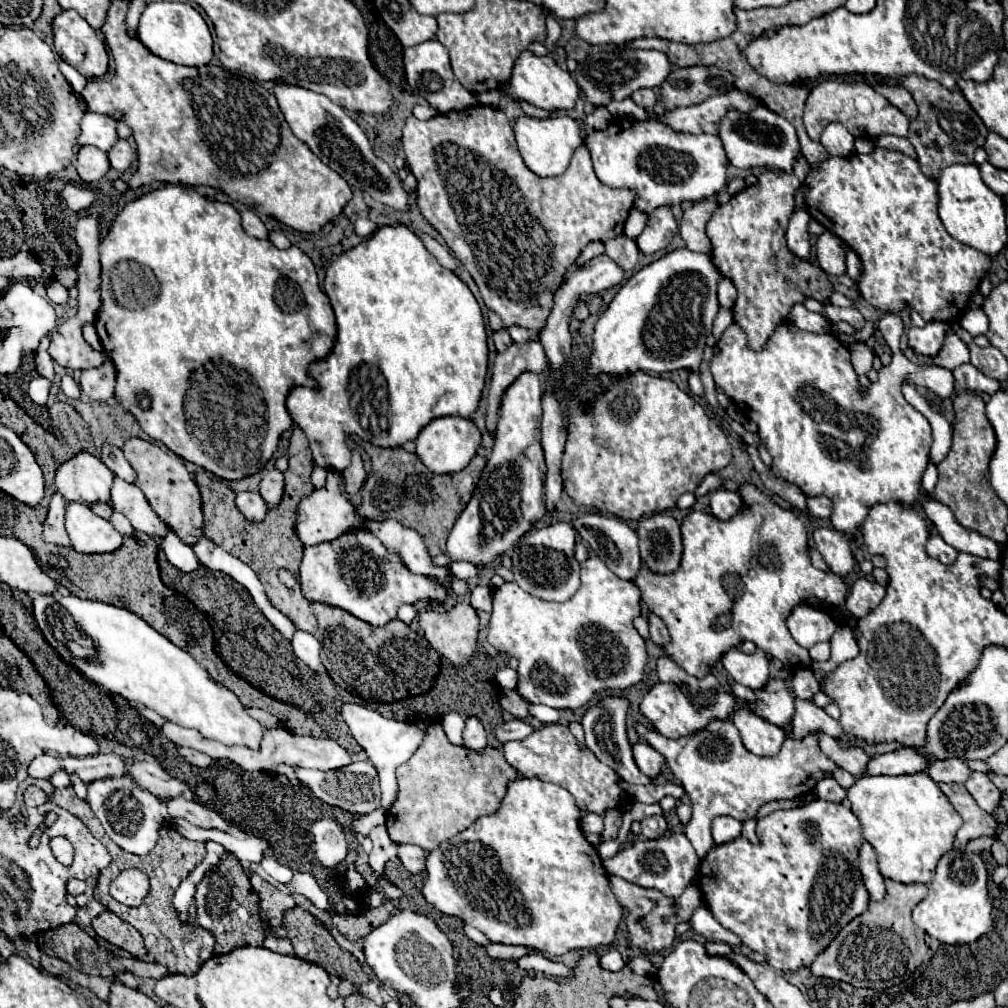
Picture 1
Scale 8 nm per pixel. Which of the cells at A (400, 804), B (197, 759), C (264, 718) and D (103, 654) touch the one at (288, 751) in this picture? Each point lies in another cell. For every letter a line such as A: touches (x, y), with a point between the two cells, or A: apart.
A: apart
B: touches (199, 751)
C: touches (272, 727)
D: touches (216, 739)

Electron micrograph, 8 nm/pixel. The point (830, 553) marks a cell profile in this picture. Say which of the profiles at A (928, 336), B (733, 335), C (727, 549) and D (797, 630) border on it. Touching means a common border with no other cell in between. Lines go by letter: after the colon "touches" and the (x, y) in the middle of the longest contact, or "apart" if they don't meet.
A: apart
B: touches (838, 529)
C: touches (837, 574)
D: apart

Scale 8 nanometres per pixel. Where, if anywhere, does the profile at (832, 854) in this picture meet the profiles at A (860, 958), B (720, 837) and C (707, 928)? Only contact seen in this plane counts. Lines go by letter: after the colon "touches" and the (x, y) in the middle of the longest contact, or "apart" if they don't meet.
A: touches (837, 932)
B: touches (727, 841)
C: touches (723, 925)

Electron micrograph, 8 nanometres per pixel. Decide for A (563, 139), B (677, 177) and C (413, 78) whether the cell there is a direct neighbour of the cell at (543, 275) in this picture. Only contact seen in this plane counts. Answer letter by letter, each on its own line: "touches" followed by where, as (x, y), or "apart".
A: touches (531, 169)
B: touches (602, 181)
C: touches (457, 110)

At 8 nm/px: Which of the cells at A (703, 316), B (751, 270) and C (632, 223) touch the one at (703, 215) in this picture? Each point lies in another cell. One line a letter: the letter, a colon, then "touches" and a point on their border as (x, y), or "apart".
A: touches (696, 251)
B: touches (705, 226)
C: apart

